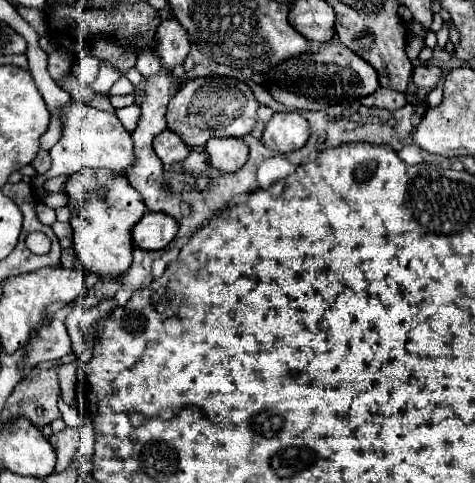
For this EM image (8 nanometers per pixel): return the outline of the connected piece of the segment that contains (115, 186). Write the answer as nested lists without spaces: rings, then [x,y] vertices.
[[[92,168],[68,176],[62,192],[72,206],[70,224],[74,228],[74,246],[82,264],[98,278],[118,278],[132,264],[134,242],[130,230],[146,214],[142,196],[132,188],[128,178],[114,178],[114,174],[106,174],[106,170]]]

